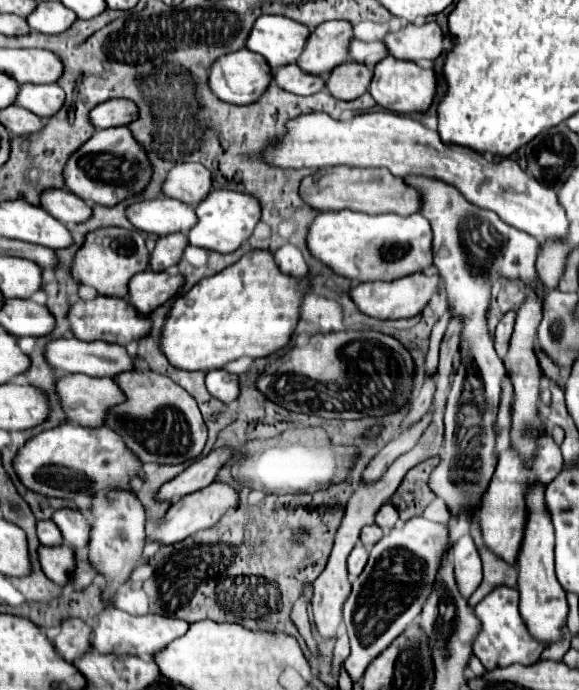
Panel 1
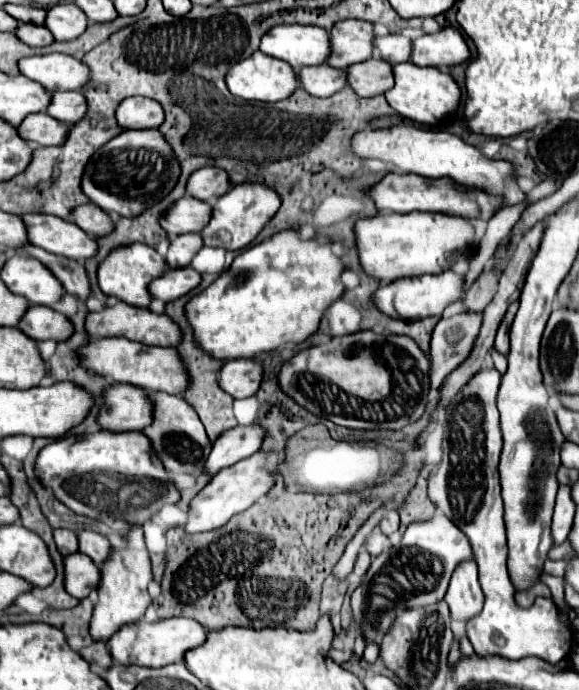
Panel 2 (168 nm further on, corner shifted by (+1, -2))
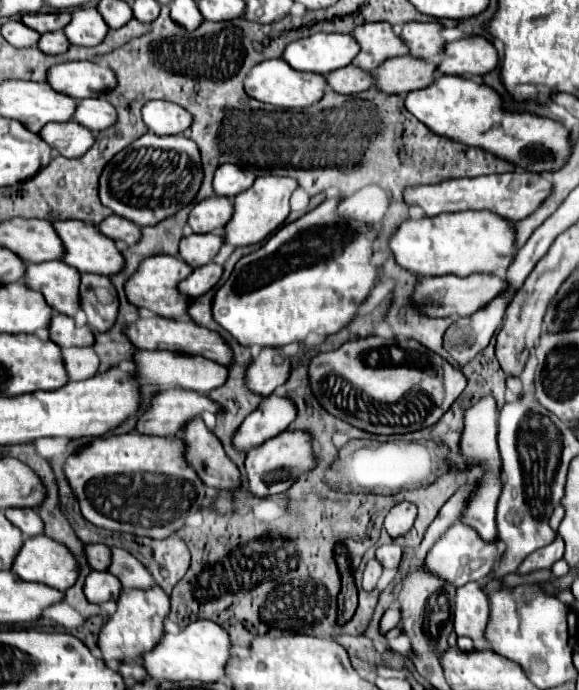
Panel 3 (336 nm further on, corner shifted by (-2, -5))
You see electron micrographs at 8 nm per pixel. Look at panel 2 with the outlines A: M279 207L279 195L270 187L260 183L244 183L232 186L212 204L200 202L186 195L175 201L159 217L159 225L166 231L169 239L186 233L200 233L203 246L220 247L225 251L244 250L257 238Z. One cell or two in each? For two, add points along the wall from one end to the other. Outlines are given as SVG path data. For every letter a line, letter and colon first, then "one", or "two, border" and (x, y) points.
A: two, border (212, 204), (207, 222), (200, 232)

